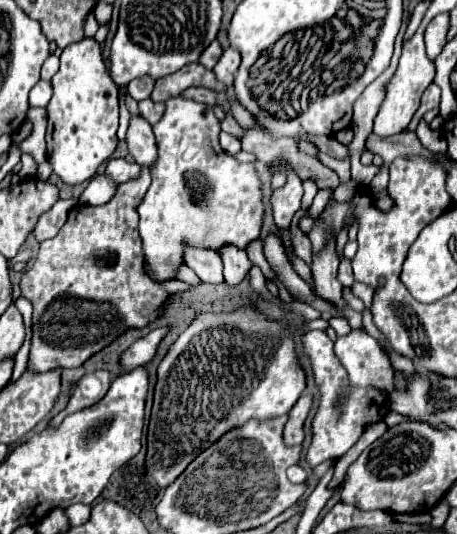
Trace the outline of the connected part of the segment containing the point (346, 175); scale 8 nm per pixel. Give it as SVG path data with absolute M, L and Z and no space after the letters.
M320 152L319 160L338 174L340 184L346 183L351 179L350 161L347 158L338 160Z

